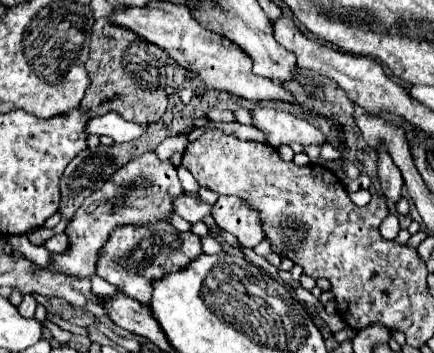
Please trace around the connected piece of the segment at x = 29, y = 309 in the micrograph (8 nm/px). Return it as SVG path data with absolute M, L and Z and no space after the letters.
M25 294L23 296L23 302L19 304L19 312L23 312L23 316L33 316L35 314L35 308L37 308L37 300L33 294Z

